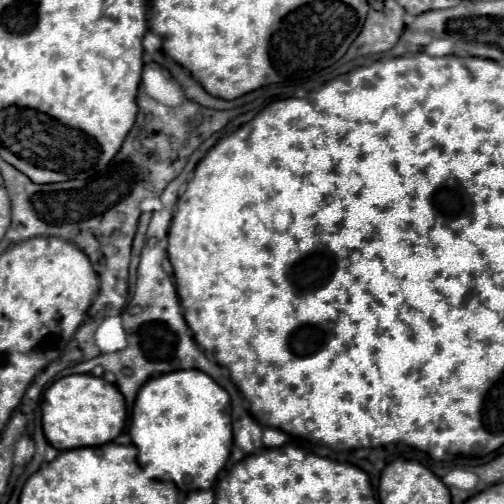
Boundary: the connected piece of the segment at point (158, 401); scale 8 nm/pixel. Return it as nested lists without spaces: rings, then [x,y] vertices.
[[[176,370],[148,380],[136,396],[130,424],[130,436],[134,446],[138,448],[138,464],[142,466],[146,476],[154,480],[174,482],[178,490],[186,494],[194,490],[214,488],[218,472],[224,468],[232,446],[228,406],[230,406],[228,392],[200,370]]]

